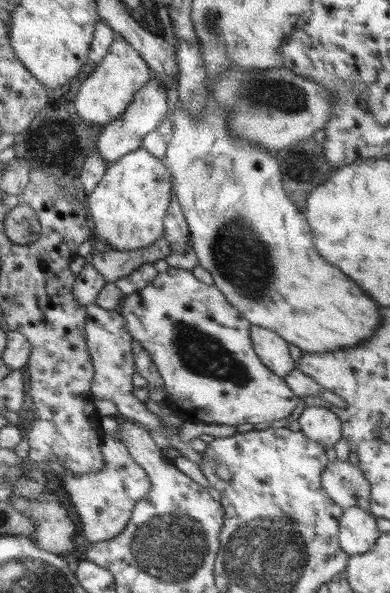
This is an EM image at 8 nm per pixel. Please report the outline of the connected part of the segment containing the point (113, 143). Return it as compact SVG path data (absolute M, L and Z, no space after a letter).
M154 76L147 82L138 93L135 93L134 101L129 105L127 111L118 120L107 124L101 132L97 150L99 154L105 156L108 163L116 163L123 156L142 147L145 136L154 132L163 121L168 117L169 97L167 97L167 88L161 78Z

